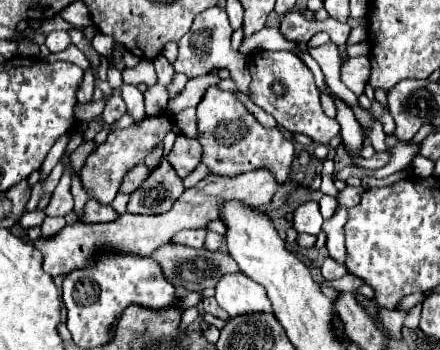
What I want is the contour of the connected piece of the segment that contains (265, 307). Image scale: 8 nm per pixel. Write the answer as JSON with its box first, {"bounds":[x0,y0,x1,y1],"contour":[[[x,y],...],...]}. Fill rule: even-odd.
{"bounds":[216,273,274,315],"contour":[[[244,273],[224,275],[216,285],[216,301],[230,315],[248,315],[248,313],[274,313],[262,285],[246,277]]]}

